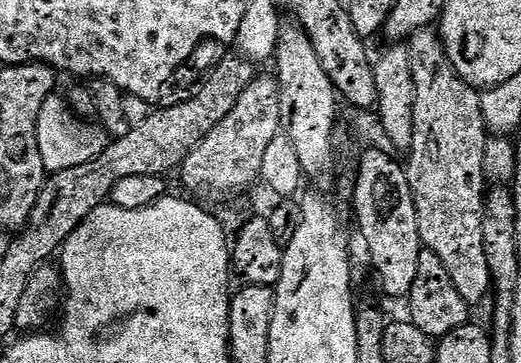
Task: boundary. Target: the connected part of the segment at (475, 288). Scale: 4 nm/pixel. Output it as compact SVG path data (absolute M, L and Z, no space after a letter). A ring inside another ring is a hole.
M436 28L419 29L411 34L407 39L409 46L409 54L411 55L411 75L415 83L415 119L413 120L413 142L407 150L407 164L405 165L405 174L411 183L411 195L415 203L415 211L419 219L419 235L421 236L421 244L426 249L435 251L435 255L439 255L439 260L443 262L443 267L447 267L447 275L451 275L451 283L455 283L459 295L463 295L463 299L470 307L480 306L481 302L490 296L493 280L491 279L491 271L487 267L487 251L483 251L483 207L485 206L485 195L487 192L487 182L485 180L483 161L484 147L487 140L487 130L485 128L485 120L483 119L483 107L481 106L481 93L474 89L472 85L468 85L459 75L459 71L455 71L455 67L451 63L451 59L447 55L447 51L441 42L441 34Z

